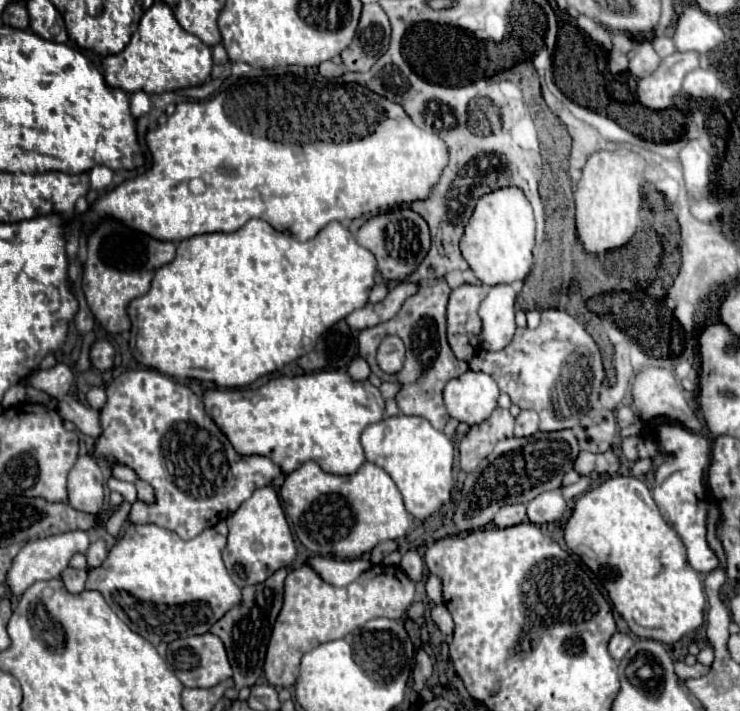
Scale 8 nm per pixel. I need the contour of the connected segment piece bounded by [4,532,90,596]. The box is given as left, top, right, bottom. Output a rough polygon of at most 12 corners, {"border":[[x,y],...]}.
{"border":[[86,532],[26,542],[4,580],[20,596],[36,580],[58,578]]}

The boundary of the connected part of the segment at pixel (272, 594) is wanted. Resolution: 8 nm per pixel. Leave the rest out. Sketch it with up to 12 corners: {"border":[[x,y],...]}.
{"border":[[286,570],[244,586],[210,632],[236,690],[254,686],[282,608]]}

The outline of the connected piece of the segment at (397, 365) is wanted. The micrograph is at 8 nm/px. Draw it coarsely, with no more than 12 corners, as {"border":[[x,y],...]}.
{"border":[[398,336],[382,340],[376,362],[386,374],[402,370]]}

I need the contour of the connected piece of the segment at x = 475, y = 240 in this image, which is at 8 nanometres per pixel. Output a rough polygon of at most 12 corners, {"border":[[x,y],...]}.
{"border":[[518,186],[478,198],[460,250],[488,286],[532,268],[534,214]]}

